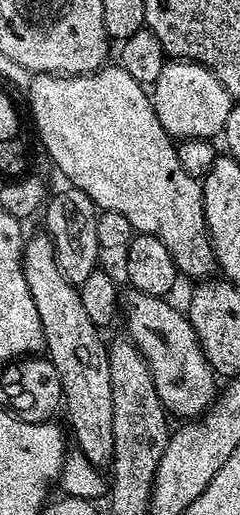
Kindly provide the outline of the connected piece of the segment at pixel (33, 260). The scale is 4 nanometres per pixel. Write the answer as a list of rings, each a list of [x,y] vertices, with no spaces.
[[[39,232],[25,239],[22,248],[22,275],[36,306],[42,325],[45,357],[60,376],[64,414],[78,441],[77,449],[96,467],[109,467],[112,448],[112,384],[108,376],[107,343],[102,343],[99,327],[88,318],[79,291],[60,272],[49,234]]]

